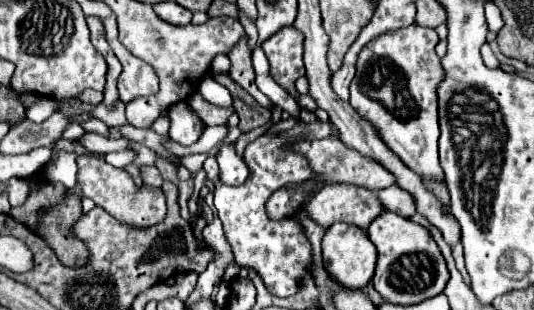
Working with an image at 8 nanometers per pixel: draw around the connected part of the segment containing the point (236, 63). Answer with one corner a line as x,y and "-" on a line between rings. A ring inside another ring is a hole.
244,36
230,52
228,52
228,58
230,58
230,78
234,82
238,82
244,90
248,90
254,100
264,106
264,108
270,108
272,102
270,98
266,98
256,82
254,82
254,70
252,70
252,64
250,64
250,54
252,54
252,48
248,46
248,36

